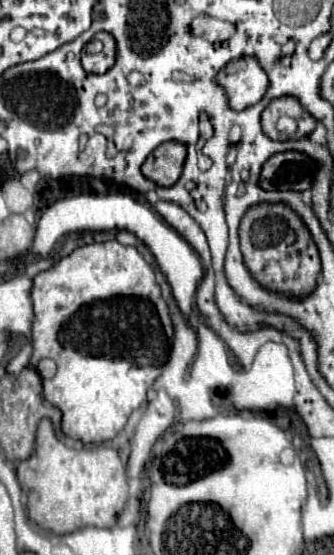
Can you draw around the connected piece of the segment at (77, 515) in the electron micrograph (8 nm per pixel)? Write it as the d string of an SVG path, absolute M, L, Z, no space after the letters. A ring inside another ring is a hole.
M42 419L36 449L16 469L22 491L28 495L28 515L44 531L66 535L80 527L114 527L128 499L126 465L114 449L70 449L56 439L50 419Z

